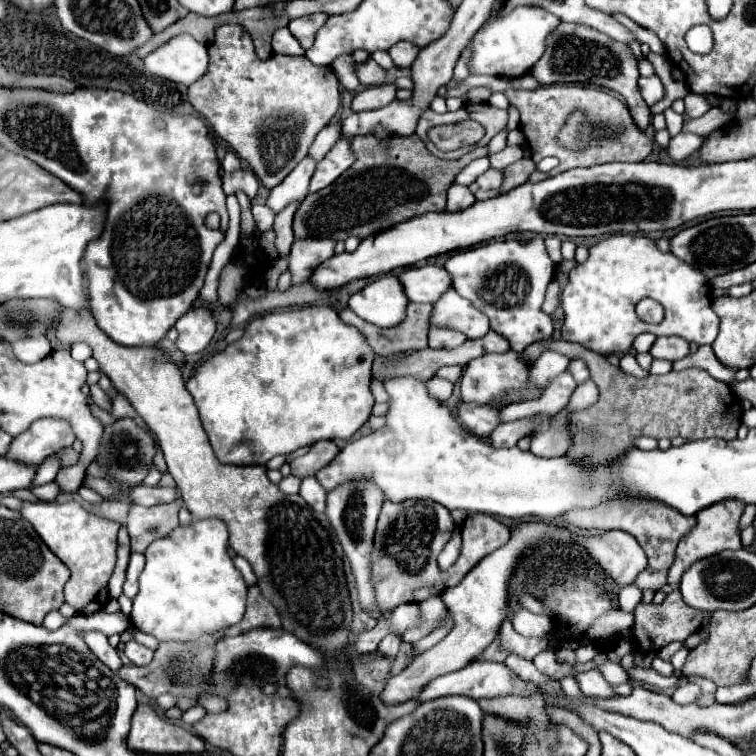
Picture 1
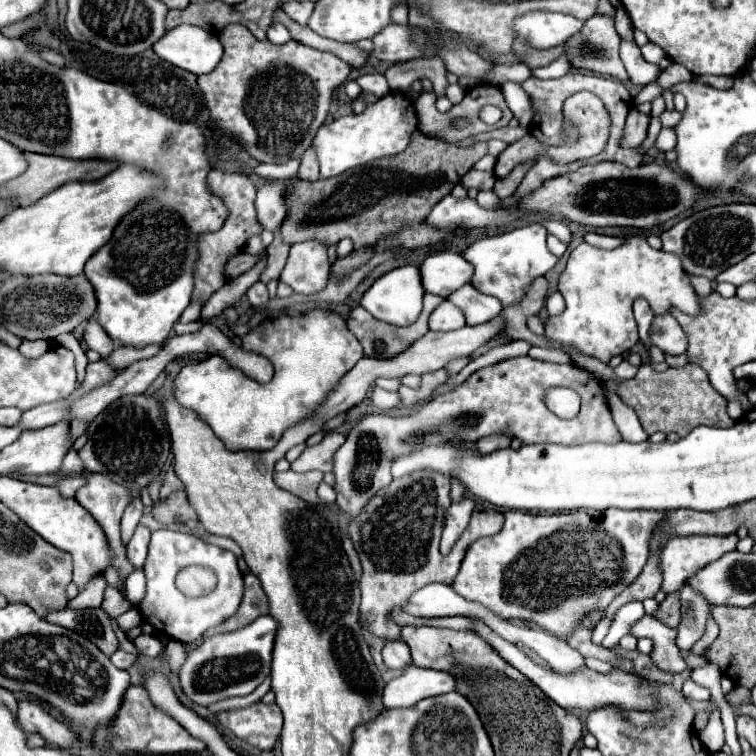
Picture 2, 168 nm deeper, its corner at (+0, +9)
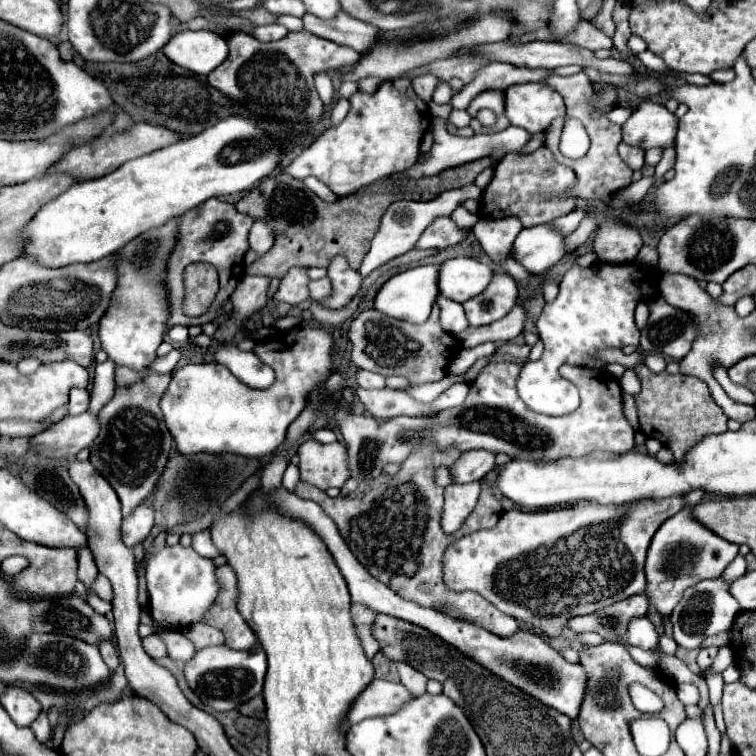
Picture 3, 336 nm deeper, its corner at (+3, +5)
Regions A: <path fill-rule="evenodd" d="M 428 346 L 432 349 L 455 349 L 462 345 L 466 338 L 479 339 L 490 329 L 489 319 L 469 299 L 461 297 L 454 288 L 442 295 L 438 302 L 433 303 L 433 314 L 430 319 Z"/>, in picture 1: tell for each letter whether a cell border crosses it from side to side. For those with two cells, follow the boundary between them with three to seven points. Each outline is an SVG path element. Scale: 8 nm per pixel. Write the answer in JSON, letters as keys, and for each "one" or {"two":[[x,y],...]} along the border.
{"A":{"two":[[431,325],[436,323],[439,326],[453,327],[460,330],[467,337]]}}

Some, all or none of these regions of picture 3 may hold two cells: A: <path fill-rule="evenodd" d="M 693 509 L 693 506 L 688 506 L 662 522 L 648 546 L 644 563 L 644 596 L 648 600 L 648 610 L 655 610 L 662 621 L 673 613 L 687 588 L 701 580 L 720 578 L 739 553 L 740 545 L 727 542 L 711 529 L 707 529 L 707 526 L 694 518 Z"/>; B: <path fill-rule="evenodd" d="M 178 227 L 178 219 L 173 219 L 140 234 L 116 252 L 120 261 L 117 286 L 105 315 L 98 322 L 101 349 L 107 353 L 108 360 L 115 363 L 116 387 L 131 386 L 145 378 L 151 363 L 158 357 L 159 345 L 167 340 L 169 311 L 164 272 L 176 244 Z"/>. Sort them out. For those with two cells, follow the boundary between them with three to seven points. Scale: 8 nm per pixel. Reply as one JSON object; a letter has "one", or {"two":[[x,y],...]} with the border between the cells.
{"A":"one","B":{"two":[[116,367],[123,366],[137,372],[146,372]]}}

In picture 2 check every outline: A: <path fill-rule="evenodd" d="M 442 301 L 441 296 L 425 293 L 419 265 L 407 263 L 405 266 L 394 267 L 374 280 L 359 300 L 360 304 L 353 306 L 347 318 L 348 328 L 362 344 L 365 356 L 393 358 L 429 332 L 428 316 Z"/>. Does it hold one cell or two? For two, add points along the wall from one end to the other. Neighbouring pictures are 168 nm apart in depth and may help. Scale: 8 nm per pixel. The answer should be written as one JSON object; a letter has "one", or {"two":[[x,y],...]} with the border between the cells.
{"A":{"two":[[424,292],[421,310],[417,318],[408,325],[399,326],[378,319],[359,305]]}}

